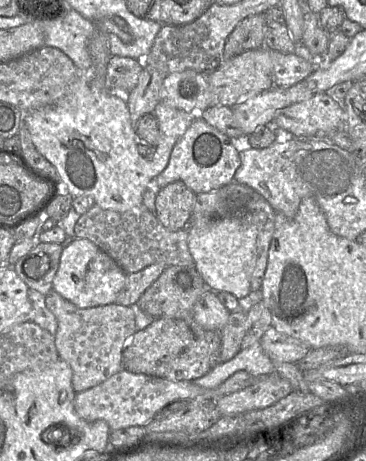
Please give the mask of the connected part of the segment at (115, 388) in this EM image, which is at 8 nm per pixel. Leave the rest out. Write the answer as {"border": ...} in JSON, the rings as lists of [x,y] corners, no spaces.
{"border":[[[122,369],[101,384],[77,393],[74,405],[77,414],[82,419],[87,422],[104,420],[108,423],[111,431],[131,426],[144,427],[157,413],[174,402],[192,399],[217,401],[223,396],[257,383],[258,380],[259,377],[255,377],[246,371],[238,371],[217,388],[205,389],[192,381],[171,381]]]}

